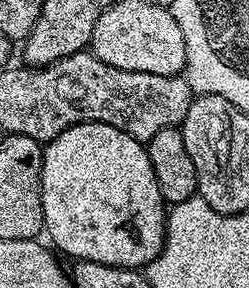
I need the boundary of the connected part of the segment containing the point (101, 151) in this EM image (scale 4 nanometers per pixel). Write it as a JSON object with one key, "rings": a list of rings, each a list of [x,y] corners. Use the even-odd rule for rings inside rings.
{"rings":[[[91,121],[72,125],[44,145],[42,211],[47,240],[65,258],[143,270],[164,250],[166,202],[158,191],[158,179],[154,179],[148,150],[118,127],[106,123]]]}

